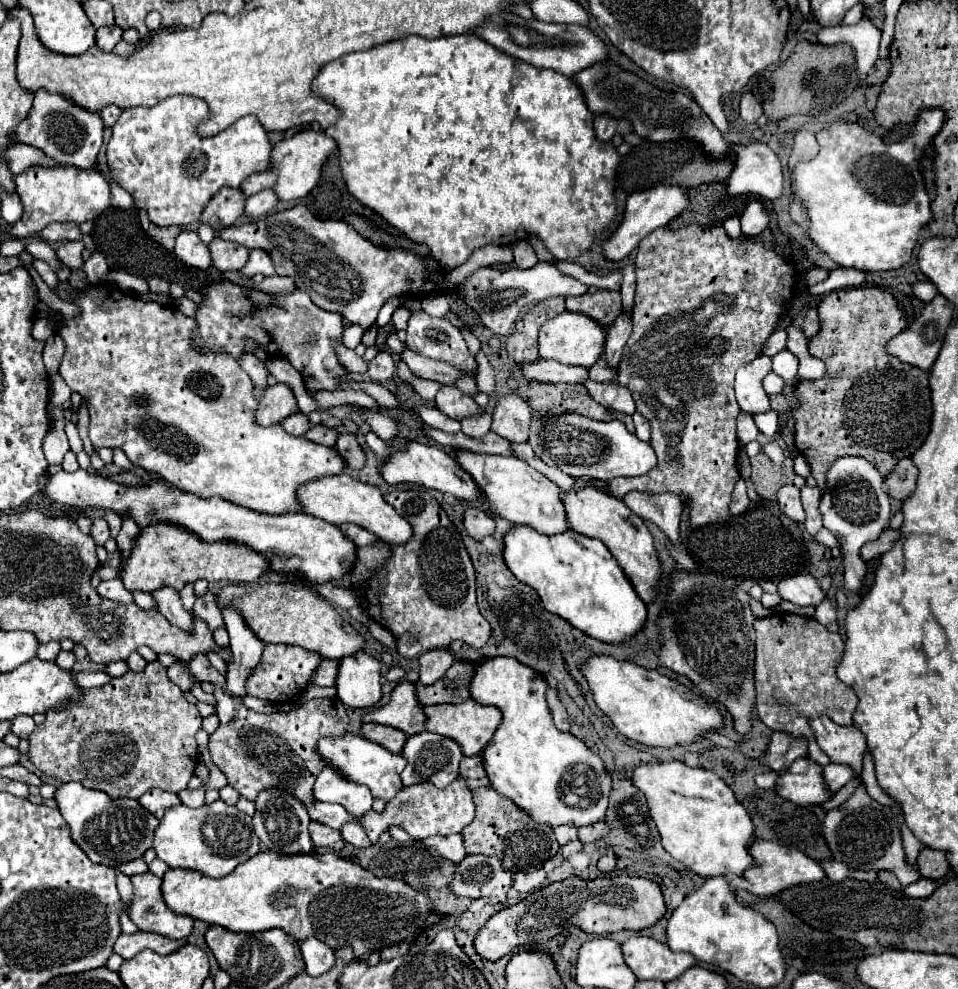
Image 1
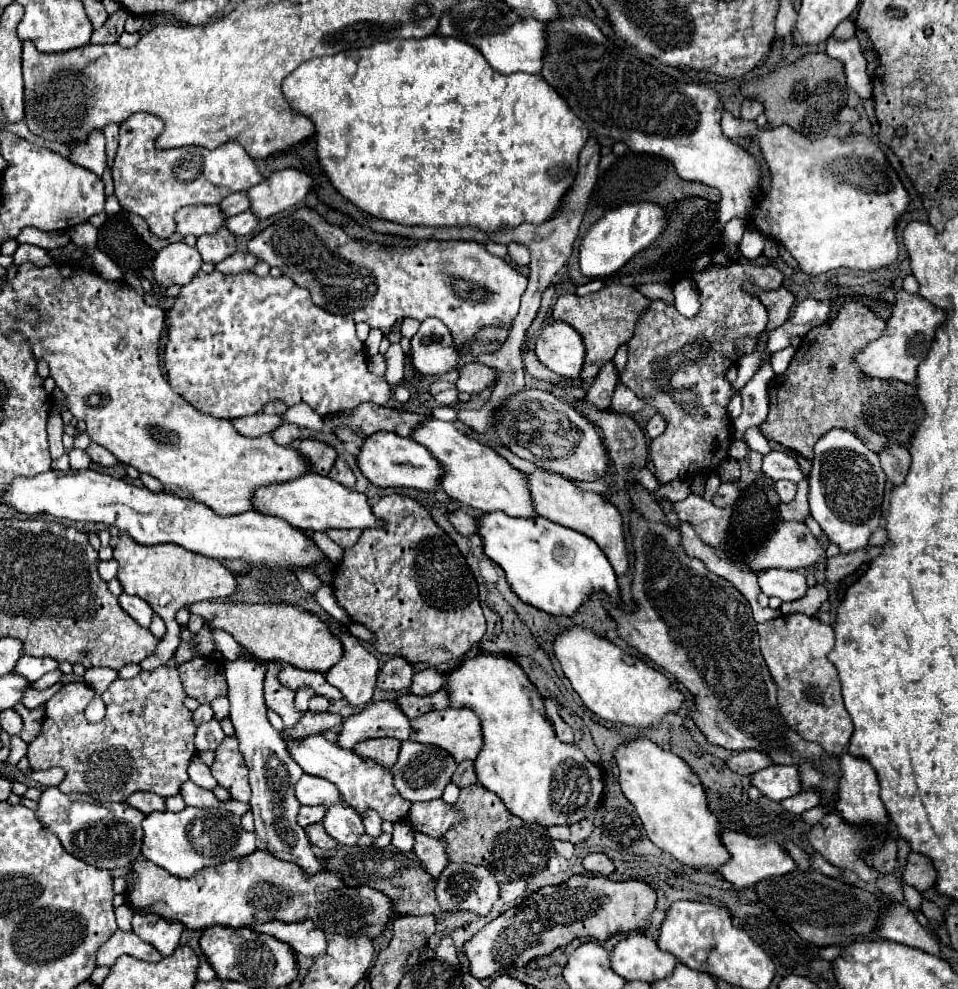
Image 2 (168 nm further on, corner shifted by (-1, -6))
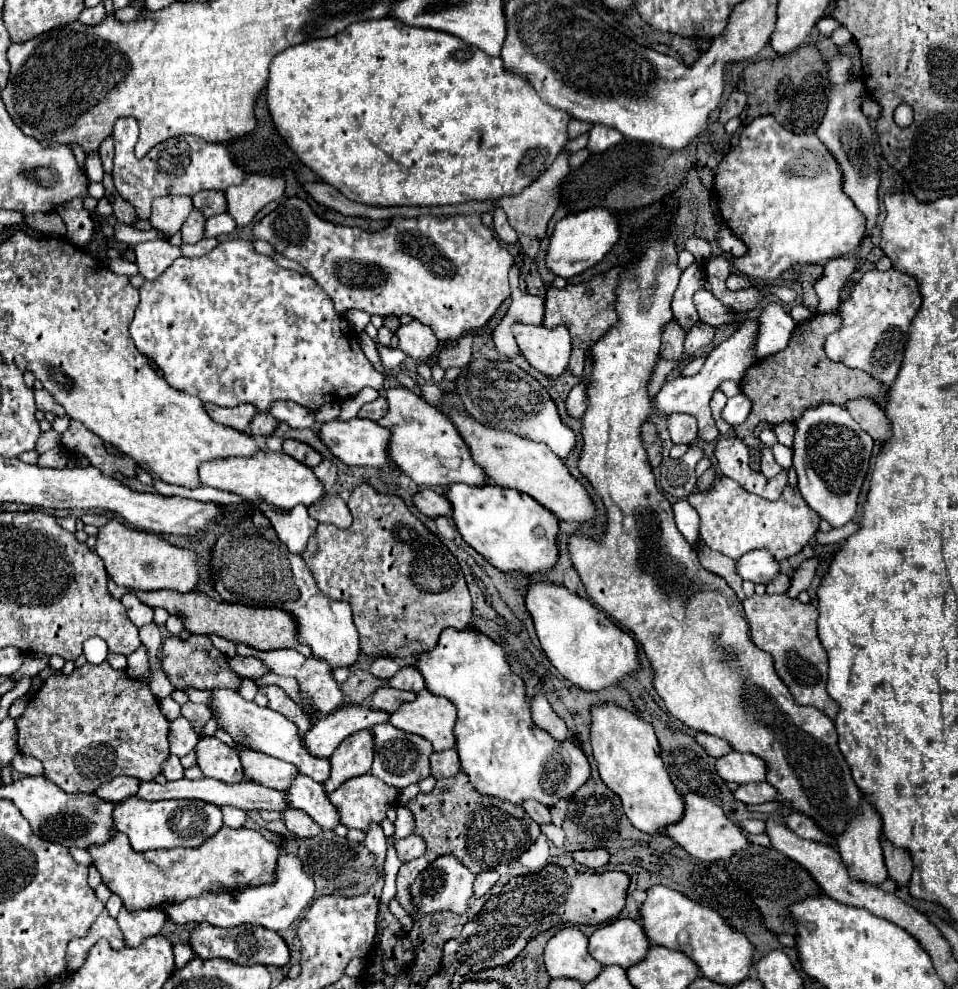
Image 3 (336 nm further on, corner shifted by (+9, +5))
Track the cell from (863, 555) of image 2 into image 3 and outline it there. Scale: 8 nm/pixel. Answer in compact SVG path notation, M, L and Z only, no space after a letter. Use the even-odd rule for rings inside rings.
M809 558L809 560L805 560L805 562L797 568L797 572L795 572L795 576L793 576L793 582L791 582L791 588L789 588L787 596L797 598L799 592L803 592L803 590L809 588L811 580L813 580L815 574L817 574L819 562L821 562L819 558Z

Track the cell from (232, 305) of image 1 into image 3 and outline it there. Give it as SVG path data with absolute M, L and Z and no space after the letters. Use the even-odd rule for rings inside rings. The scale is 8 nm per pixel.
M225 240L225 242L221 242L221 246L217 246L215 250L211 250L209 254L205 254L201 258L181 256L161 274L161 278L145 282L139 290L141 290L141 302L137 306L135 318L129 328L137 350L157 364L157 368L161 370L163 378L167 380L167 384L171 388L181 390L191 396L197 396L205 404L211 402L217 406L239 406L239 404L251 402L253 406L257 406L257 410L267 410L273 400L291 400L291 402L297 402L297 404L315 412L325 404L335 404L335 402L339 404L347 396L355 396L357 392L361 392L367 386L371 386L375 390L383 388L385 376L381 372L377 372L375 366L365 358L365 354L359 346L359 338L355 338L353 328L349 326L349 322L343 322L341 314L335 312L331 298L323 294L323 290L313 282L313 278L309 278L307 274L299 274L295 270L277 266L269 256L257 254L249 240Z

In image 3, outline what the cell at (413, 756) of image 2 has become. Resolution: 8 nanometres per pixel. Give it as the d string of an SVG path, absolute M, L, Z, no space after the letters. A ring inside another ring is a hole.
M391 724L375 726L373 734L375 734L375 760L373 760L371 768L379 780L401 790L409 784L417 784L417 782L425 780L427 776L431 776L429 756L433 754L433 746L429 740L425 740L421 736L407 734L403 730L397 730Z

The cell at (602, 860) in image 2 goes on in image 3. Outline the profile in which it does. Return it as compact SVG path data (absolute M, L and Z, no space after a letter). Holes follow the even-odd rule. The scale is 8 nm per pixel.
M597 848L597 850L577 850L577 852L573 852L573 858L579 864L585 864L589 868L601 868L601 866L605 866L609 862L609 854L603 848Z

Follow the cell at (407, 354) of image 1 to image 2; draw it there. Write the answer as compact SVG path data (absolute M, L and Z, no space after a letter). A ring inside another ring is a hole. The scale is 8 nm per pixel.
M471 363L471 365L465 365L461 369L461 377L457 381L457 389L459 391L467 391L467 393L479 393L491 381L497 381L497 371L495 369L491 369L487 365Z

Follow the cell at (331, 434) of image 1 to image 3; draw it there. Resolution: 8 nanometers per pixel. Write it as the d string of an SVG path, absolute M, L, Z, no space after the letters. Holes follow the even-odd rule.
M285 440L283 442L283 452L289 454L291 458L295 458L295 460L307 464L307 466L311 466L311 468L315 468L323 460L323 456L315 448L311 448L305 442L299 442L299 440Z

